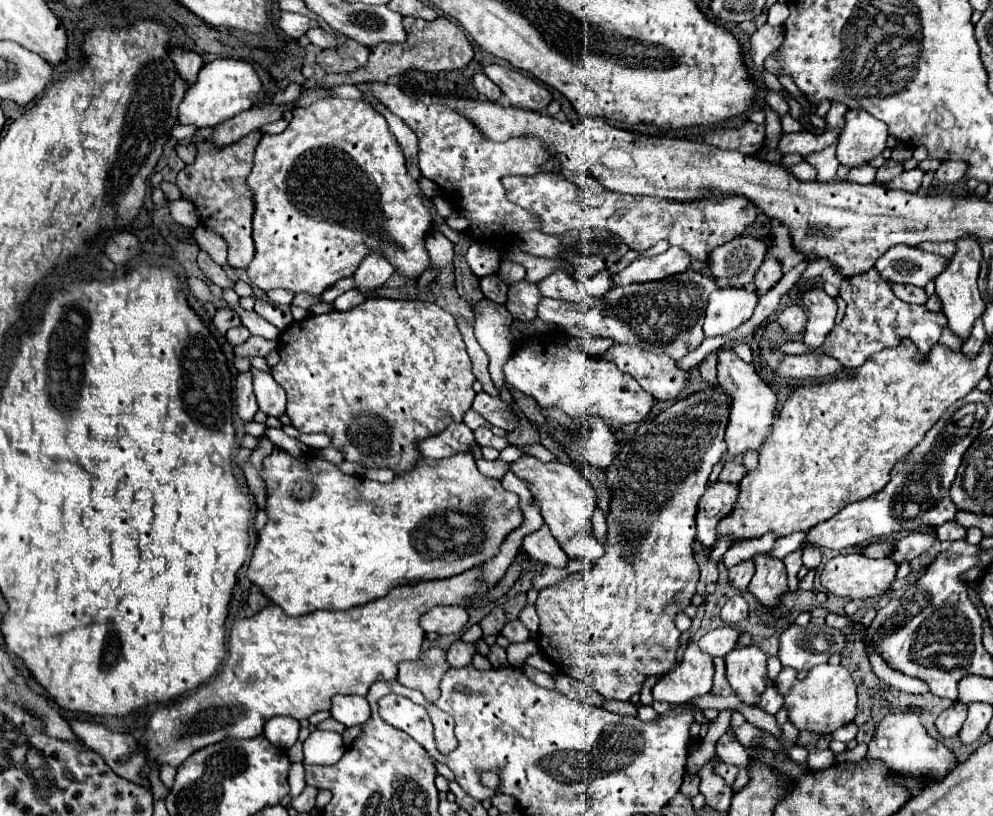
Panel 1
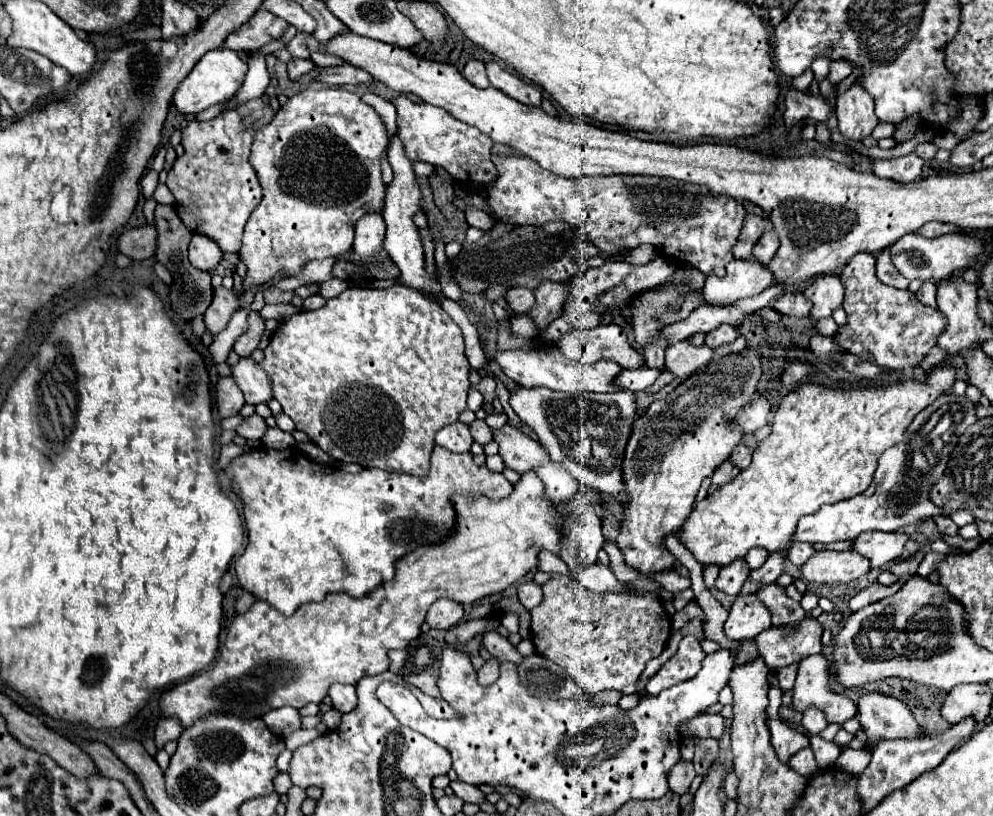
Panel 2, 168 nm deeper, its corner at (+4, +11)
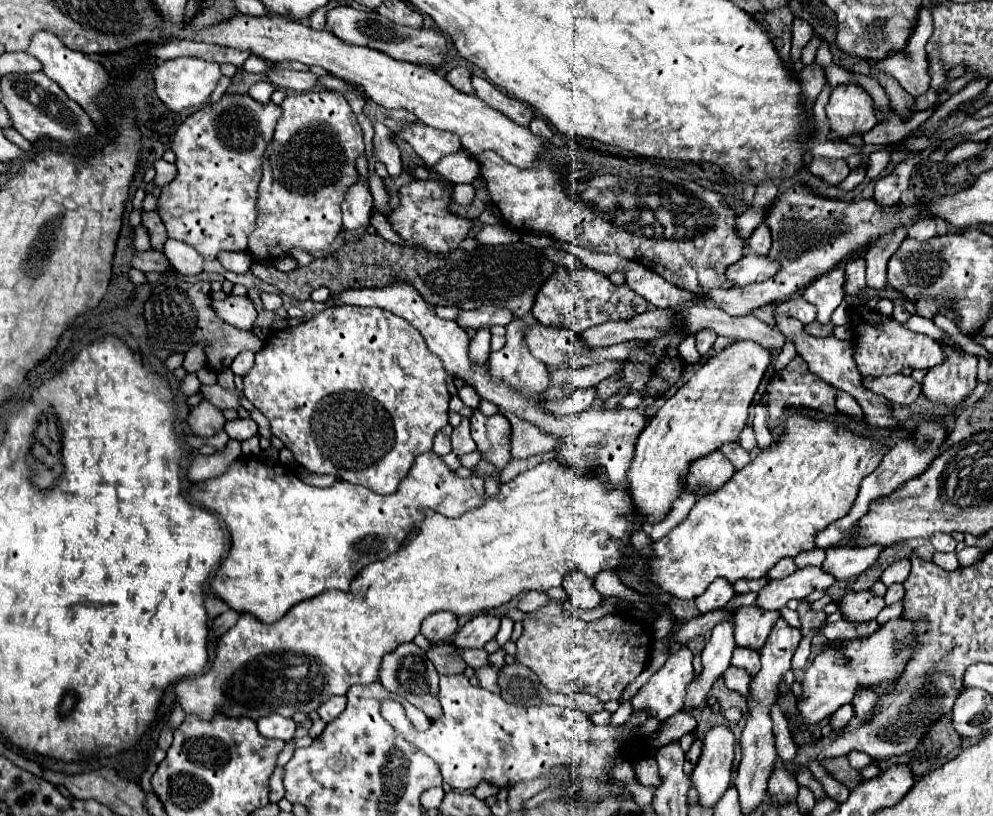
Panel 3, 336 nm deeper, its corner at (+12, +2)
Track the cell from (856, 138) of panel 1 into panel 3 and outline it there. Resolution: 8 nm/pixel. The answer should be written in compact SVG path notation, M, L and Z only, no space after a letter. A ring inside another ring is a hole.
M855 83L840 85L832 91L826 115L830 119L830 129L842 139L850 135L864 135L876 125L872 97Z

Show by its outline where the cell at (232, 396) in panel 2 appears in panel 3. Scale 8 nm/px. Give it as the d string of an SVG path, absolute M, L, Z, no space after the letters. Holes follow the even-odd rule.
M200 401L200 405L196 405L188 417L188 425L200 437L216 435L220 429L224 429L224 423L226 423L226 417L222 409L214 407L210 401Z

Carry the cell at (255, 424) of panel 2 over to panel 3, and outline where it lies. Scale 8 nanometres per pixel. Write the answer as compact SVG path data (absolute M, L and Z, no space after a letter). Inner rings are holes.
M252 419L228 421L224 429L230 435L230 439L236 439L236 441L246 441L246 439L250 439L250 437L254 437L258 433L258 427L256 427L256 423Z

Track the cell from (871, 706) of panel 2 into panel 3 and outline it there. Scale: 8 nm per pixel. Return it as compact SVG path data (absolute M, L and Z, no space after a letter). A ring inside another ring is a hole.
M858 689L854 699L852 699L852 705L854 705L854 711L858 715L858 719L862 721L870 721L872 715L874 715L874 707L876 707L876 693L872 689Z

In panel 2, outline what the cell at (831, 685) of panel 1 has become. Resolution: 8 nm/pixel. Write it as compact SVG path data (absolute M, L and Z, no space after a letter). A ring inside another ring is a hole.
M822 654L804 658L798 668L792 704L798 712L804 712L808 706L816 706L824 710L824 714L828 716L828 722L844 724L846 720L858 714L858 706L848 696L836 694L828 688L828 682L830 682L828 670L830 670L830 664Z

